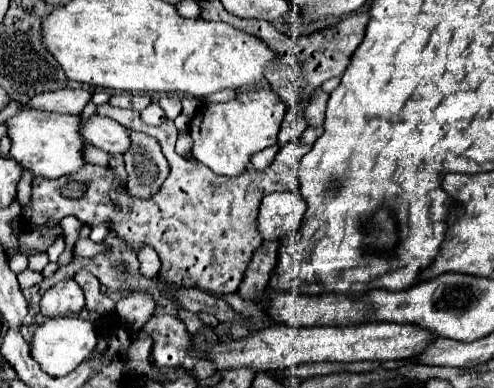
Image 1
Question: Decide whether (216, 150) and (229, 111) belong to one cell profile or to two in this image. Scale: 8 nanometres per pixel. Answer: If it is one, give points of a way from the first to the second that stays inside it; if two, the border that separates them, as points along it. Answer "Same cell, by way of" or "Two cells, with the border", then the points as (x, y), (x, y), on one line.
Same cell, by way of (233, 138)

